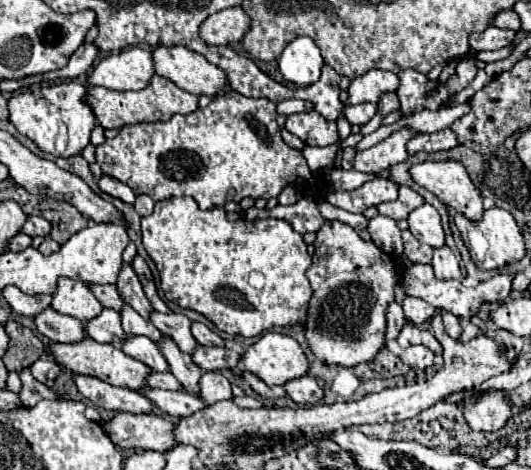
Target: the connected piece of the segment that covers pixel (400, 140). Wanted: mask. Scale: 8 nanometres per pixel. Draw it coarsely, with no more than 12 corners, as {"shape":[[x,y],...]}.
{"shape":[[394,132],[356,152],[354,170],[380,172],[406,162],[404,146],[416,132]]}

